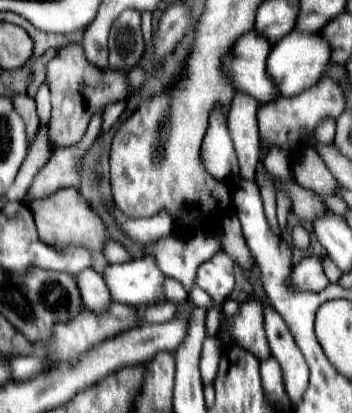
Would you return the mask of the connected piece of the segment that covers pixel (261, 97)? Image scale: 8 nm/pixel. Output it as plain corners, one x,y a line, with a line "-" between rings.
251,30
241,36
231,54
225,56
225,72
235,90
251,94
259,104
275,102
281,96
275,80
267,74
267,56
271,46
271,40

